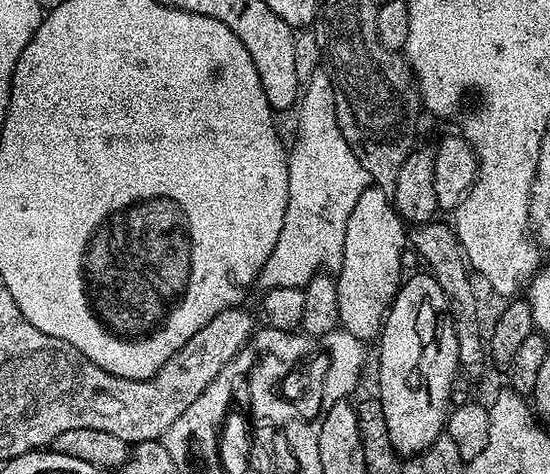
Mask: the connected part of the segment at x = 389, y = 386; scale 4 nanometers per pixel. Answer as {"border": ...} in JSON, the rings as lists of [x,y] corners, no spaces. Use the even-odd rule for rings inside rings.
{"border":[[[422,271],[416,277],[408,276],[391,300],[391,308],[383,319],[383,328],[377,338],[379,344],[379,390],[377,396],[385,411],[385,424],[389,426],[389,439],[404,458],[414,458],[431,446],[433,439],[445,432],[447,414],[451,405],[451,384],[460,372],[457,355],[457,335],[451,312],[441,287],[437,287],[430,272]]]}

